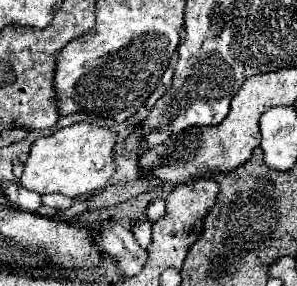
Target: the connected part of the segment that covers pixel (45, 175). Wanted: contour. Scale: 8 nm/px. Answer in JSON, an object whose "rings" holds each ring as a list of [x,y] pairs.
{"rings":[[[77,122],[69,128],[57,130],[55,134],[41,136],[31,146],[19,182],[23,188],[33,190],[41,196],[53,192],[61,192],[63,196],[71,196],[71,198],[93,194],[95,190],[105,188],[107,180],[115,172],[115,164],[113,164],[115,142],[117,142],[115,132],[85,122]]]}

